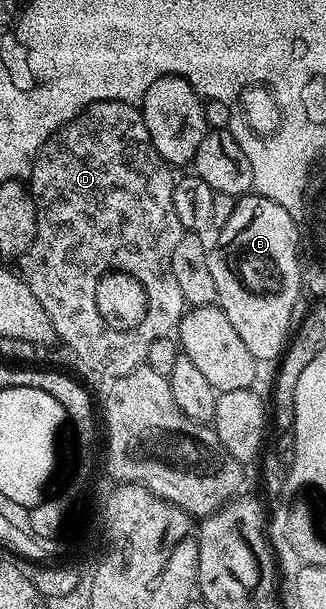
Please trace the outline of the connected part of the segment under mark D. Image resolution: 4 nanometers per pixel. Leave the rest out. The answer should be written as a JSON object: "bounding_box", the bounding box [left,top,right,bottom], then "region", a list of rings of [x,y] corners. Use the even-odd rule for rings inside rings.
{"bounding_box":[21,101,185,379],"region":[[[98,101],[85,106],[68,125],[62,125],[46,141],[31,163],[29,192],[37,207],[37,235],[33,239],[33,247],[29,247],[29,251],[21,258],[22,279],[29,291],[37,295],[41,307],[45,307],[55,328],[56,338],[67,344],[68,351],[85,368],[92,369],[95,373],[104,373],[107,379],[129,375],[129,371],[144,364],[149,343],[153,343],[153,339],[172,336],[178,330],[179,321],[185,312],[181,287],[177,287],[177,279],[173,276],[173,251],[177,251],[177,243],[181,243],[185,230],[173,207],[173,187],[177,177],[171,173],[174,173],[172,166],[161,159],[161,155],[157,155],[157,147],[153,147],[153,139],[149,139],[149,127],[145,127],[142,112],[135,105],[126,105],[120,101]]]}

